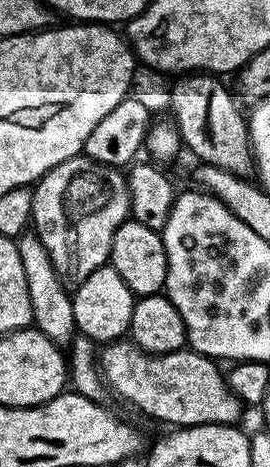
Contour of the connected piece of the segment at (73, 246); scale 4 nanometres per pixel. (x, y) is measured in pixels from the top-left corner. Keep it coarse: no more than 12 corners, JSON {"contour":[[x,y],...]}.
{"contour":[[75,157],[38,180],[30,214],[63,280],[107,266],[131,218],[119,168]]}

